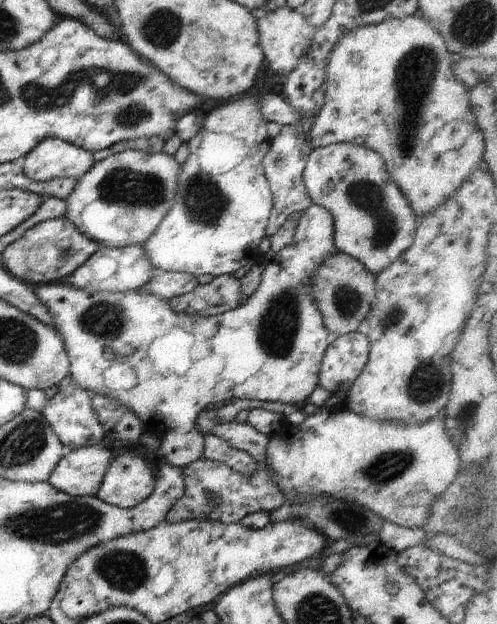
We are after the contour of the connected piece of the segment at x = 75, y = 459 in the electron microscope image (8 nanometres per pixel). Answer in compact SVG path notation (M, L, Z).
M102 444L76 449L60 459L47 483L70 496L96 496L112 459L114 459L114 453Z

